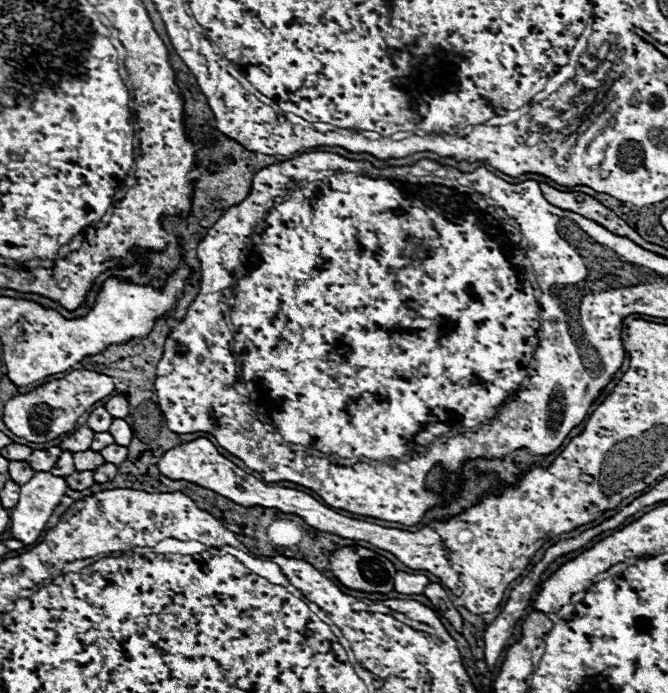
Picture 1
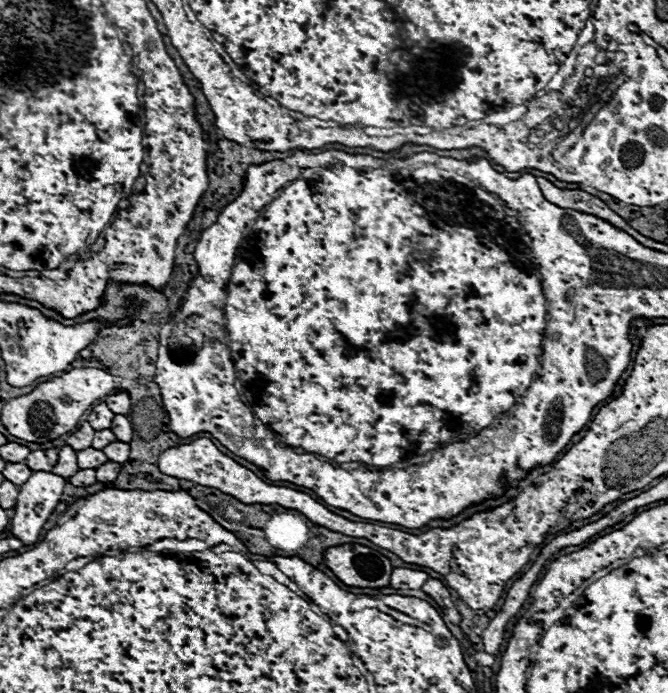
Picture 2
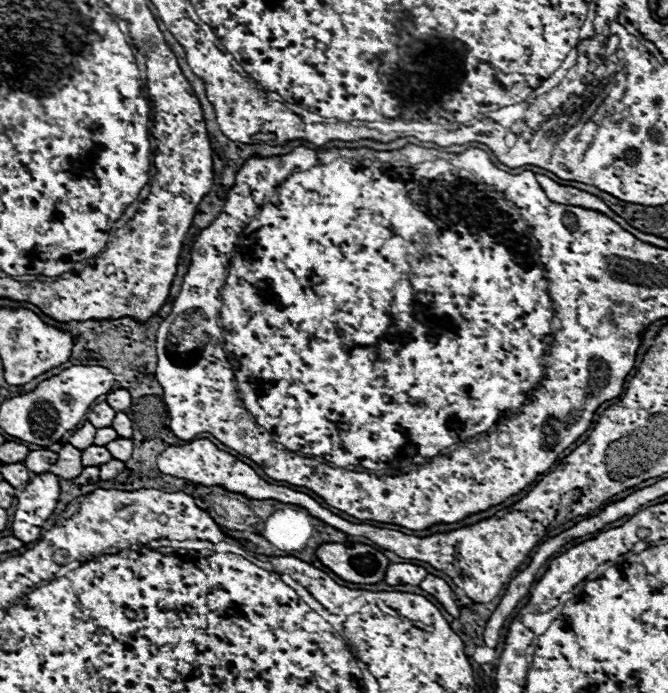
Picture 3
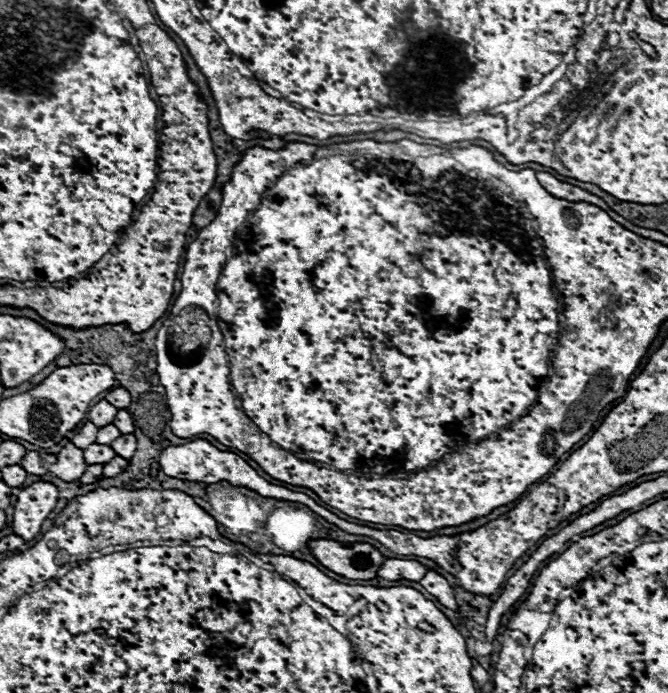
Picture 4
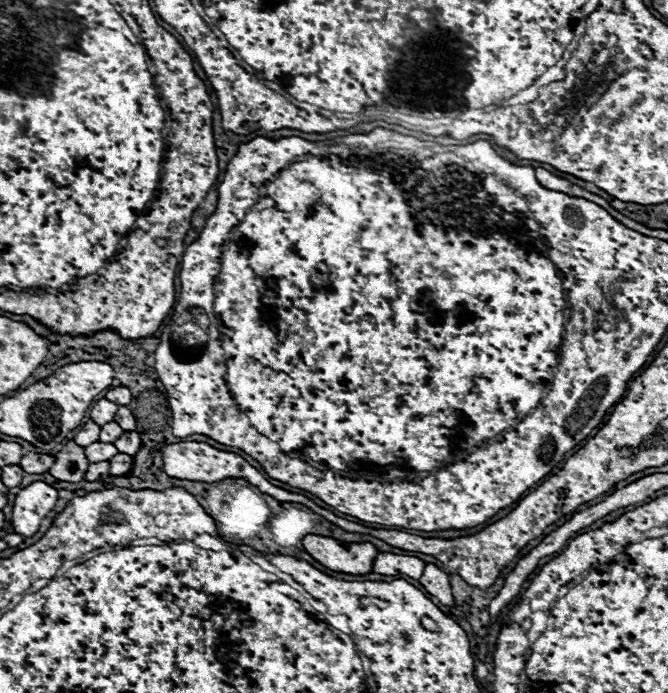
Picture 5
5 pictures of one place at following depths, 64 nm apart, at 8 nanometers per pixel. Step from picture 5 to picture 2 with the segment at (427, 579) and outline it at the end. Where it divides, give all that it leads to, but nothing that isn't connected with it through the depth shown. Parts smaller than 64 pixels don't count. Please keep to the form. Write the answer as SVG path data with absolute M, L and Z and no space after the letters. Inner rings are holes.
M430 578L428 582L424 582L422 590L424 590L428 596L434 598L434 602L442 608L442 612L450 618L450 622L460 624L460 614L458 614L458 610L456 610L456 606L454 606L452 594L450 594L448 588L444 586L444 582L440 582L440 580L436 580L436 578Z

